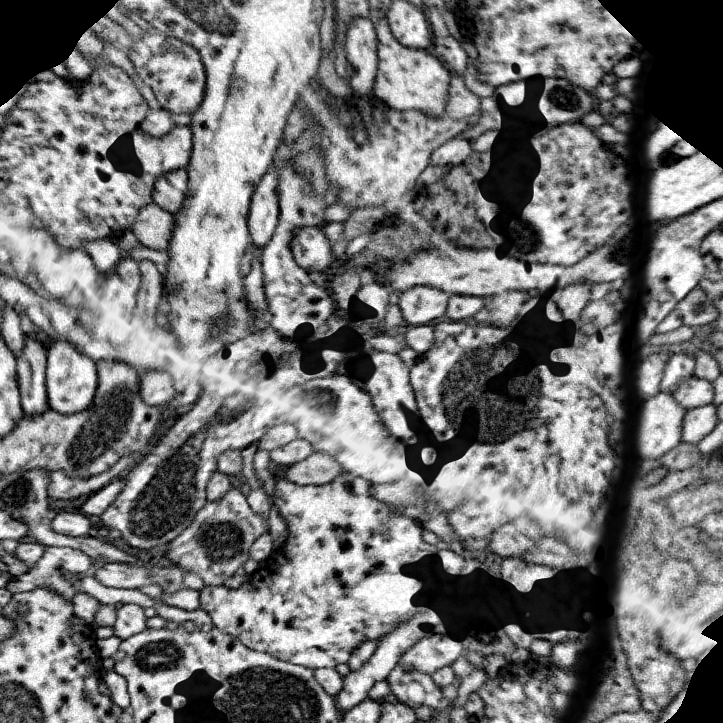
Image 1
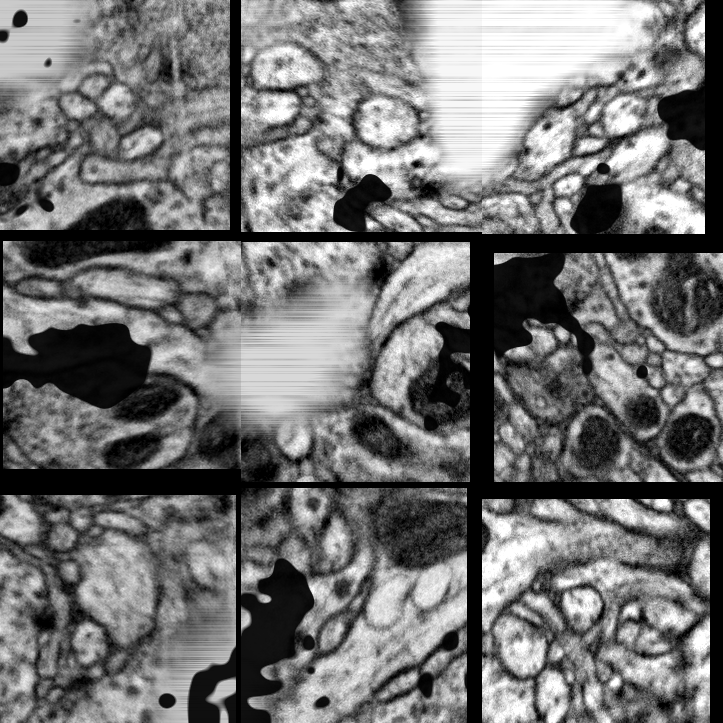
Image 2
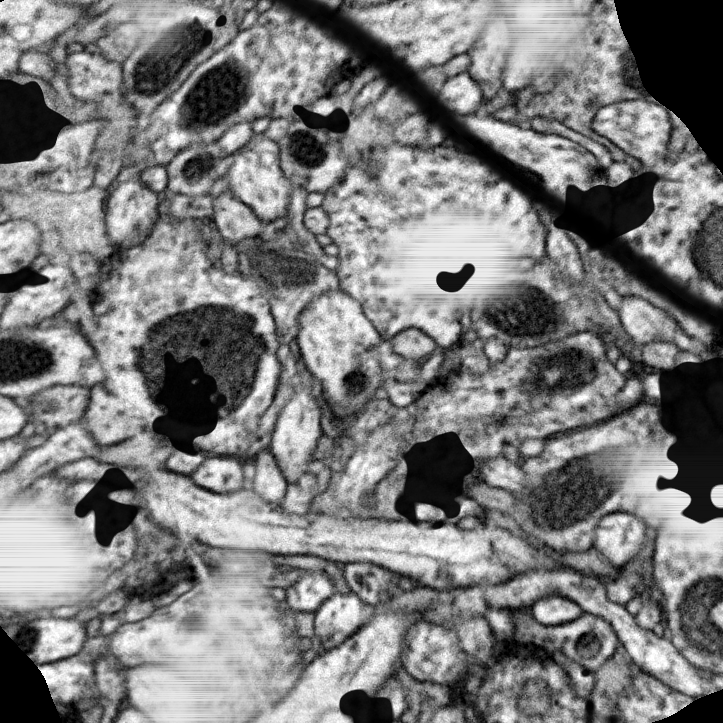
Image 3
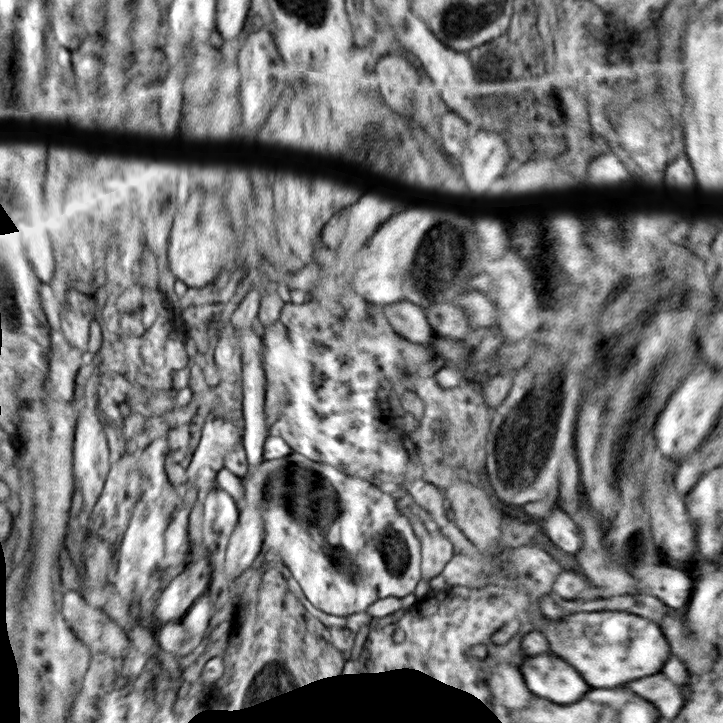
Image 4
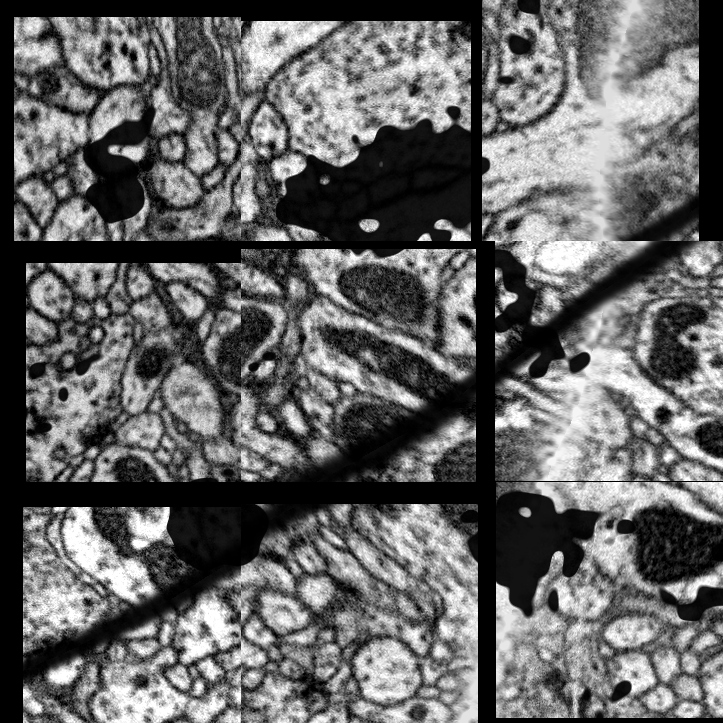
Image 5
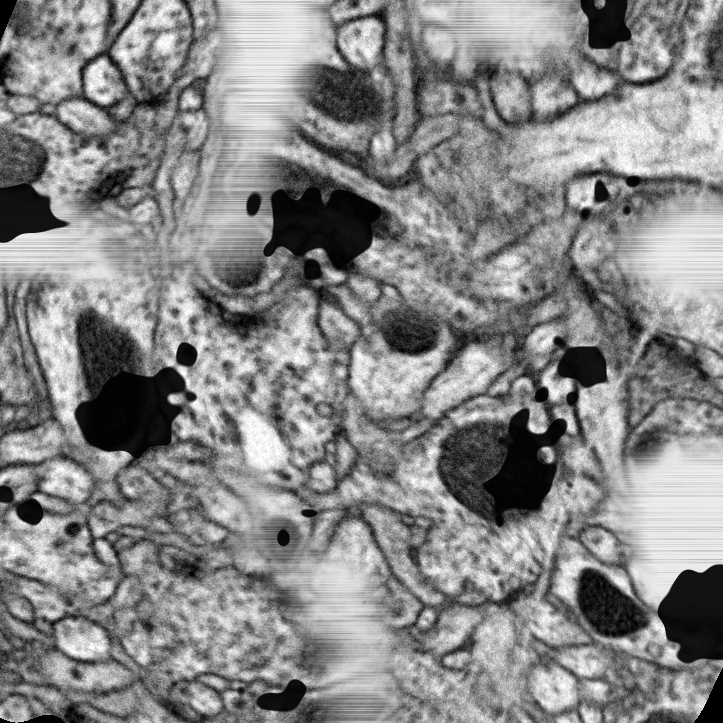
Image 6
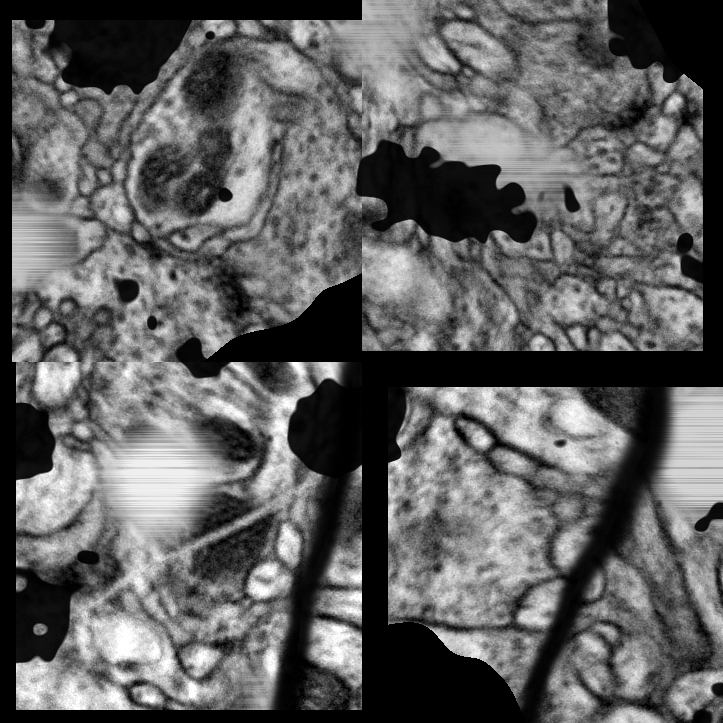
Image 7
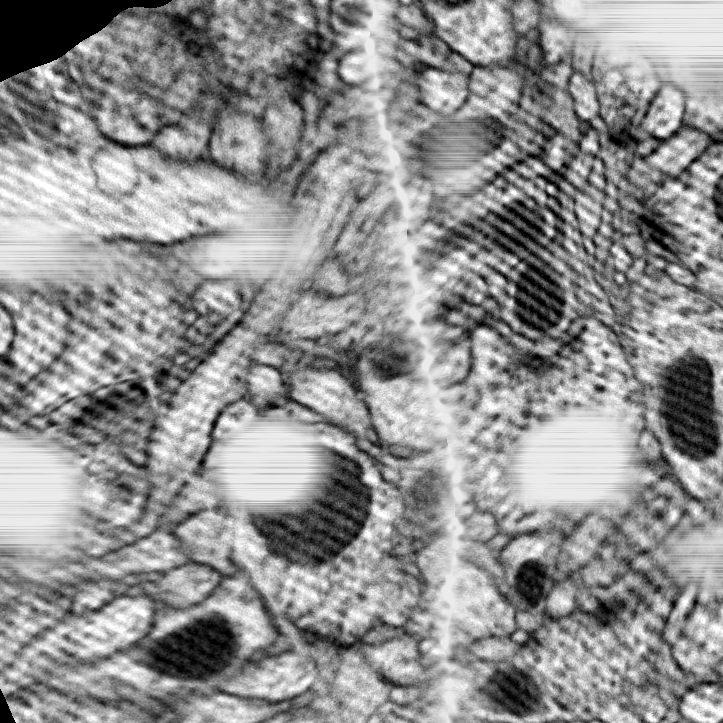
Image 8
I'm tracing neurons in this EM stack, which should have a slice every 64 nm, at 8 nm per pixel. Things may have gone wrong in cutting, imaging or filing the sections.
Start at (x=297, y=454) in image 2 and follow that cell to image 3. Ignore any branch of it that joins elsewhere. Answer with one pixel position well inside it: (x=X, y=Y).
(x=218, y=473)

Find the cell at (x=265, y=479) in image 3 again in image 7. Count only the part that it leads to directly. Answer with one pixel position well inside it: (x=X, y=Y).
(x=226, y=623)

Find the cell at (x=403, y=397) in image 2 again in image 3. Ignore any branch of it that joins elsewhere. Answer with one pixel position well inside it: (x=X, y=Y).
(x=337, y=340)

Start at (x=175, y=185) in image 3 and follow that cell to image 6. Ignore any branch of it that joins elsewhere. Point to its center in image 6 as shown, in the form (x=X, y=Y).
(x=399, y=609)

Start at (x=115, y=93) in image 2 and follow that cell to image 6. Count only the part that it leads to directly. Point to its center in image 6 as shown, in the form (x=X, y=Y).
(x=552, y=689)

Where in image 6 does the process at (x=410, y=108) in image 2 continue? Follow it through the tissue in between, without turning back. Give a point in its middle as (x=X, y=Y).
(x=354, y=566)

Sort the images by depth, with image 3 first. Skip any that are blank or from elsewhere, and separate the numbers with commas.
3, 8, 6, 1, 4, 5, 7, 2

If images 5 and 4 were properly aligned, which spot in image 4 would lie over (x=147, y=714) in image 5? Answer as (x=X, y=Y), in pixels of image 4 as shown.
(x=143, y=521)

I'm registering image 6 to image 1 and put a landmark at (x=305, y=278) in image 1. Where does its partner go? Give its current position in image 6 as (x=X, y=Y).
(x=559, y=264)

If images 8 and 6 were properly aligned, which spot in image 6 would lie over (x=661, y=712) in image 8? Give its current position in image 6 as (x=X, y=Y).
(x=130, y=649)

